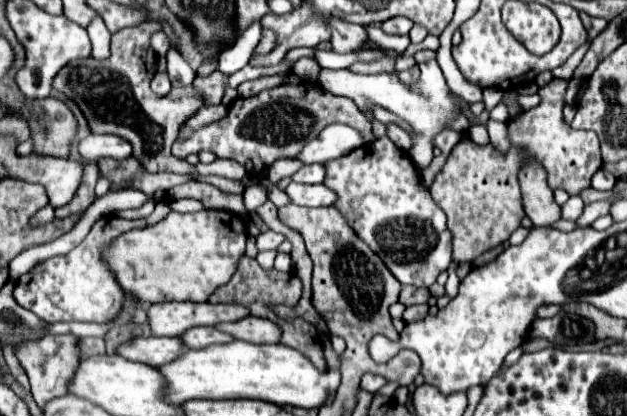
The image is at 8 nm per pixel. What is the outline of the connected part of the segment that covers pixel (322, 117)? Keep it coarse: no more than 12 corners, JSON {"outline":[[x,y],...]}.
{"outline":[[316,83],[238,97],[175,157],[212,151],[258,177],[332,123],[362,129],[350,99]]}

